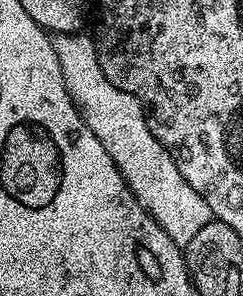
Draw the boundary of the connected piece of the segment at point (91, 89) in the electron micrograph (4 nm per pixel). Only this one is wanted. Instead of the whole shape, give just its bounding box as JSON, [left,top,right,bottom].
[53,31,212,247]

